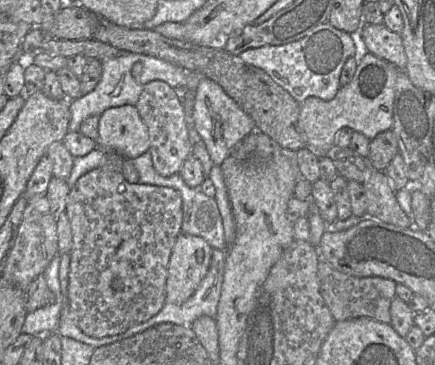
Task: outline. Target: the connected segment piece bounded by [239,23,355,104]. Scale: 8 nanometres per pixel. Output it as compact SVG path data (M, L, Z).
M324 23L313 30L308 36L281 46L262 46L251 48L239 54L246 63L264 70L275 83L286 90L299 104L308 97L318 97L325 101L332 100L340 86L339 79L342 68L349 57L354 56L355 45L351 35Z

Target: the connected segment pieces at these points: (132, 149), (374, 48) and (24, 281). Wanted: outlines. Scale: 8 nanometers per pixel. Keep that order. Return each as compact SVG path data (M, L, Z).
M123 105L105 110L99 119L99 147L133 160L149 150L146 124L136 106Z
M364 23L360 34L369 53L394 64L400 71L405 71L407 56L399 33L389 30L384 23Z
M41 195L29 201L24 209L17 237L1 278L20 290L26 291L38 275L44 274L58 252L57 220L51 213L50 203L46 195Z

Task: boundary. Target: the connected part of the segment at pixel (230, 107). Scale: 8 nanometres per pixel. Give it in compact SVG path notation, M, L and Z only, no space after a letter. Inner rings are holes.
M203 78L196 90L193 118L195 128L204 141L212 162L220 166L239 142L256 131L252 118L214 81Z

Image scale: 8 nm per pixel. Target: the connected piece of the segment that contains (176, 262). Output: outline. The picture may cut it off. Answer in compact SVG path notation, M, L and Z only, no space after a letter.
M180 233L172 249L166 281L166 303L182 304L188 300L208 272L213 248L199 236Z

